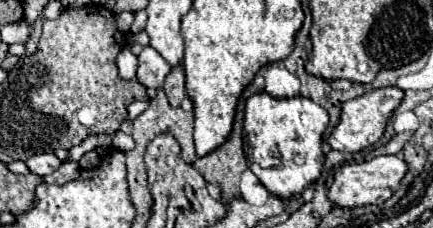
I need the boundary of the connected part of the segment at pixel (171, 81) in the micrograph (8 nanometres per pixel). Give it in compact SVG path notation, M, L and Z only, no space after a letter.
M181 65L171 69L171 73L165 79L163 91L167 93L167 99L171 101L171 105L175 105L175 107L181 105L181 101L185 99L185 73L183 73Z

